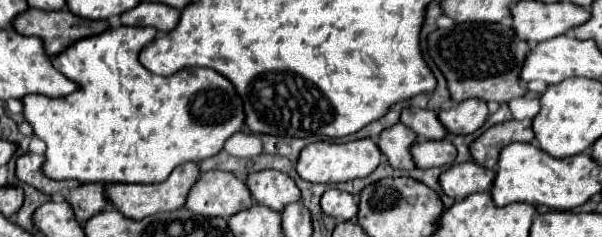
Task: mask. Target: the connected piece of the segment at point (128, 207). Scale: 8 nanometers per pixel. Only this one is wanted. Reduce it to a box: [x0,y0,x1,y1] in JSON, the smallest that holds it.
[106,162,200,220]

